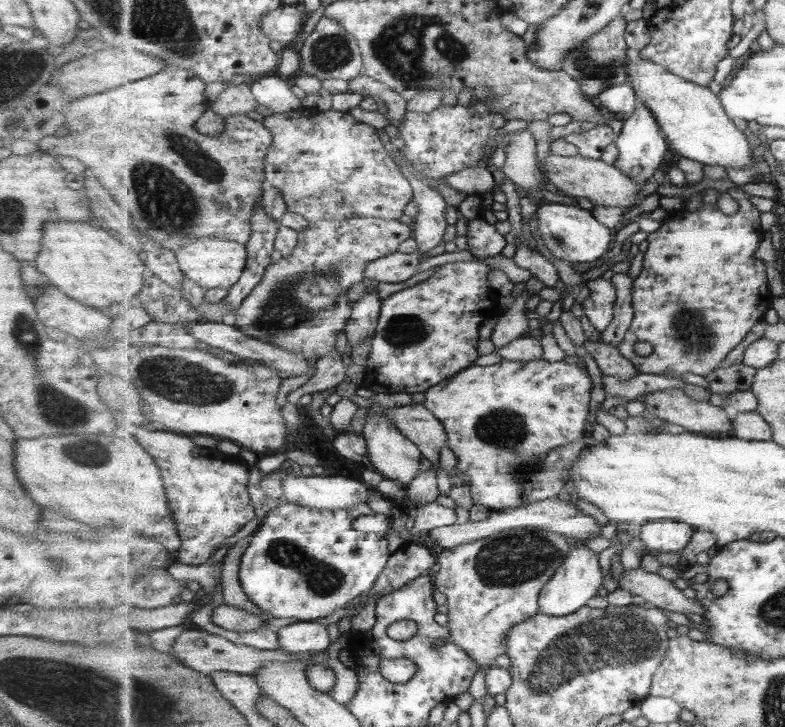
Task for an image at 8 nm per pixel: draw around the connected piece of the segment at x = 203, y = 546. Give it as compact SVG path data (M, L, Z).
M137 424L119 426L117 434L139 440L159 465L167 484L170 510L183 542L178 551L178 562L193 566L206 564L227 538L235 536L247 522L256 518L247 490L250 456L224 454L216 448L197 446L187 433L151 430Z

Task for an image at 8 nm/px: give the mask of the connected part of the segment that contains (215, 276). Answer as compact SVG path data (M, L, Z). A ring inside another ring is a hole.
M199 238L187 246L175 250L184 274L202 288L231 288L239 282L248 263L248 248L235 240L216 238Z

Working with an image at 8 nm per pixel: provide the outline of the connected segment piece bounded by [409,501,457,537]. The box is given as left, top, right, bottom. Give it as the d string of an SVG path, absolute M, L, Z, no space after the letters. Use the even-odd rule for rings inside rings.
M437 501L416 507L412 528L409 530L412 537L419 532L433 531L435 528L445 528L457 523L457 514L453 508L441 506Z

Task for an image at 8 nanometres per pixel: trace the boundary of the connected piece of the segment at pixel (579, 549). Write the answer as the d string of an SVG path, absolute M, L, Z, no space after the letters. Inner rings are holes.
M572 544L571 553L558 568L557 575L543 588L540 597L540 612L547 613L548 616L567 616L586 607L597 596L599 588L603 588L604 576L598 554L593 554L584 544Z

